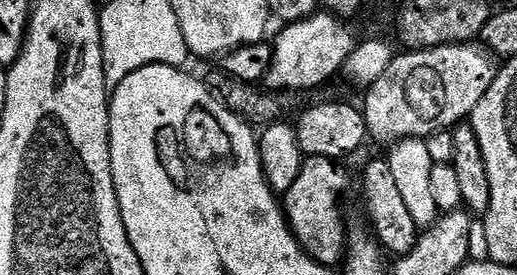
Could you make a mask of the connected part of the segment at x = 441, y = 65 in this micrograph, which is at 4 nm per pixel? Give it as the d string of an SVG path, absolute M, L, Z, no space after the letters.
M477 42L395 54L380 81L364 91L369 138L385 145L393 145L399 139L427 140L437 131L451 130L469 120L492 85L496 74L493 62L487 48Z

